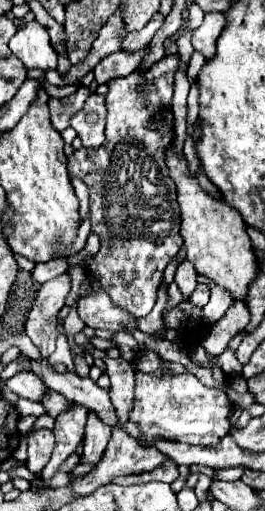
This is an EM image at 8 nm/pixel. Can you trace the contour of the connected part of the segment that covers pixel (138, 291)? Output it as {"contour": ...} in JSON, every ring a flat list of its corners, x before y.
{"contour":[[178,55,160,59,146,73,130,73,122,79,112,79,106,93,106,141,98,149,86,149,74,153,70,167,70,177,78,177,90,191,90,223,92,231,100,235,100,251,82,263,84,271,98,279,102,291,106,291,116,307,130,311,130,315,144,317,152,311,156,303,156,291,166,265,178,255,182,247,180,237,180,209,176,201,176,187,170,181,166,167,166,149,170,147,172,135,148,129,148,121,160,111,168,111,174,91,174,73,178,71]]}

